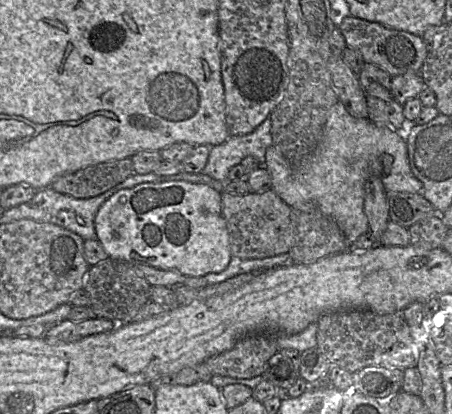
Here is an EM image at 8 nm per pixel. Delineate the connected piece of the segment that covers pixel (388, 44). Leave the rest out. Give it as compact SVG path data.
M345 17L338 26L346 46L358 51L364 62L373 64L391 77L406 73L419 73L427 56L427 48L422 37L409 32L388 28L377 22Z

